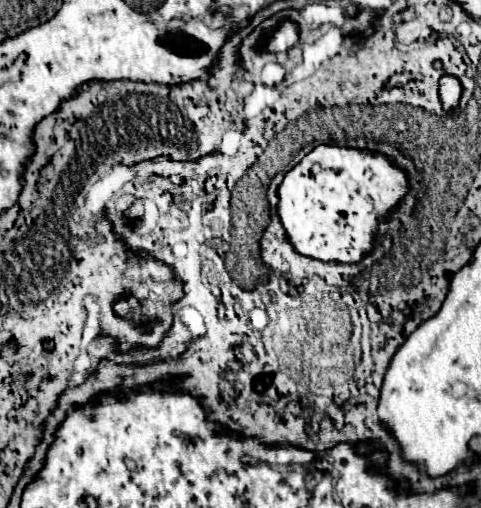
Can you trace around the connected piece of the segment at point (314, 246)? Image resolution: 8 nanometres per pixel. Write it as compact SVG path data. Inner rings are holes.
M319 145L297 167L285 173L283 185L279 187L279 215L283 227L287 229L289 241L295 245L297 253L321 261L359 263L371 249L371 241L377 233L379 219L387 217L405 193L407 193L405 173L393 167L383 155L335 145ZM313 165L317 165L317 175L311 175Z

